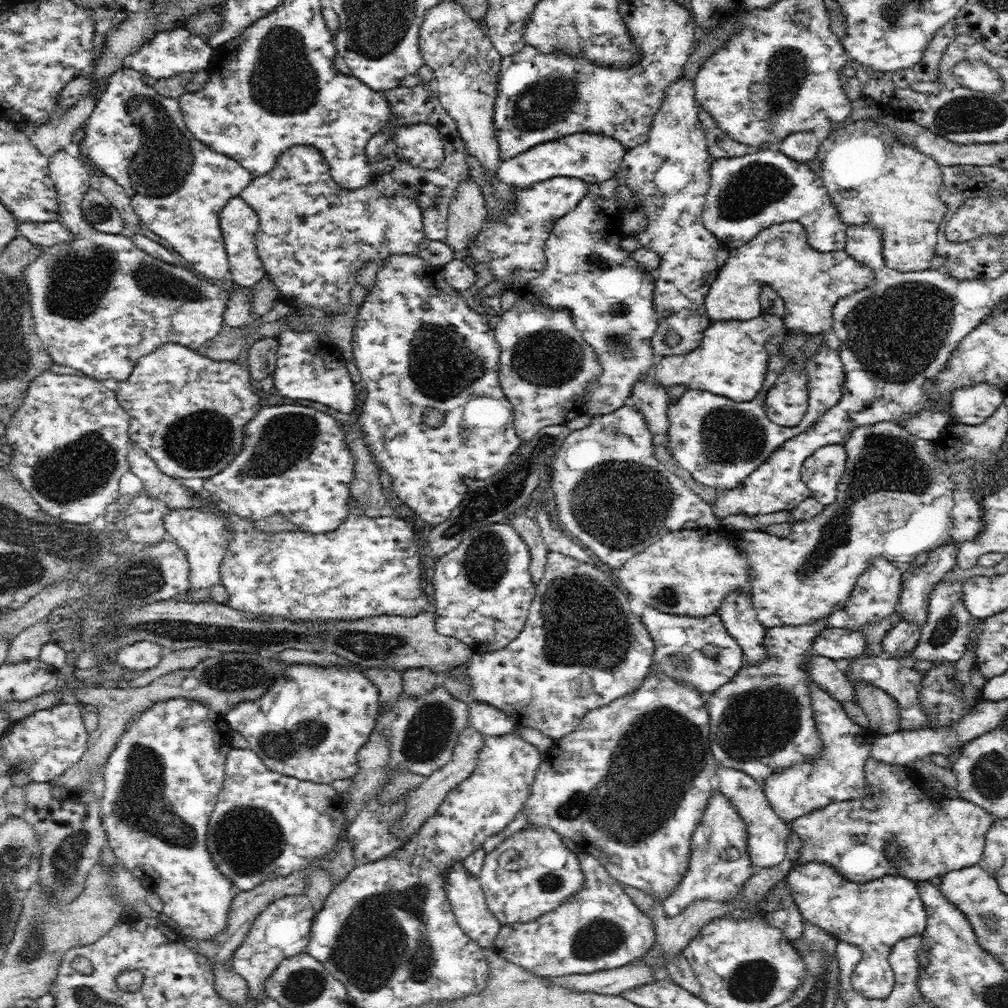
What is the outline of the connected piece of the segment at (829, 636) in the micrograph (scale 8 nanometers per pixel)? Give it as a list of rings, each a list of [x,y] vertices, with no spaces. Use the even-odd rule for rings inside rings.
[[[826,628],[816,636],[815,654],[834,660],[858,659],[866,654],[866,637],[860,630]]]

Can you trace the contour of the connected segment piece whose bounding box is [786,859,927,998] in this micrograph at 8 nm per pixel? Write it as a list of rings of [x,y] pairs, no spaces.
[[[814,859],[795,863],[787,874],[786,883],[802,918],[816,923],[838,941],[860,949],[862,956],[851,978],[854,989],[870,998],[888,996],[895,983],[888,960],[894,944],[921,935],[927,924],[914,881],[889,874],[864,882],[852,881],[826,861]]]

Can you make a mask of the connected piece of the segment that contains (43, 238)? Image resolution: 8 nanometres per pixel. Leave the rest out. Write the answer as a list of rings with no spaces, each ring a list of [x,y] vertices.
[[[53,221],[48,223],[29,223],[19,226],[21,235],[32,241],[34,244],[40,244],[43,247],[54,247],[64,242],[72,242],[75,233],[71,232],[62,222]]]

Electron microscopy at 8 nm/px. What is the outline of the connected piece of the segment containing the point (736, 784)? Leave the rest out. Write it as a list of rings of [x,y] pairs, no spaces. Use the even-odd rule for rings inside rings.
[[[720,767],[718,772],[717,792],[725,802],[738,813],[738,817],[745,824],[745,850],[751,860],[751,868],[755,872],[758,868],[772,868],[783,862],[786,852],[785,838],[790,827],[786,826],[773,812],[763,787],[754,782],[745,772]]]

